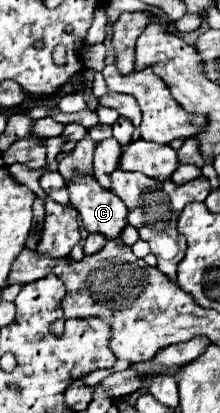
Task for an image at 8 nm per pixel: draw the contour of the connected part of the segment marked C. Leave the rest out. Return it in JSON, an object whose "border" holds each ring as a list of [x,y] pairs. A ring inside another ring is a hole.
{"border":[[[76,176],[68,182],[70,204],[82,218],[82,228],[90,234],[102,234],[106,240],[120,238],[126,228],[128,208],[110,190],[96,184],[94,176]]]}

